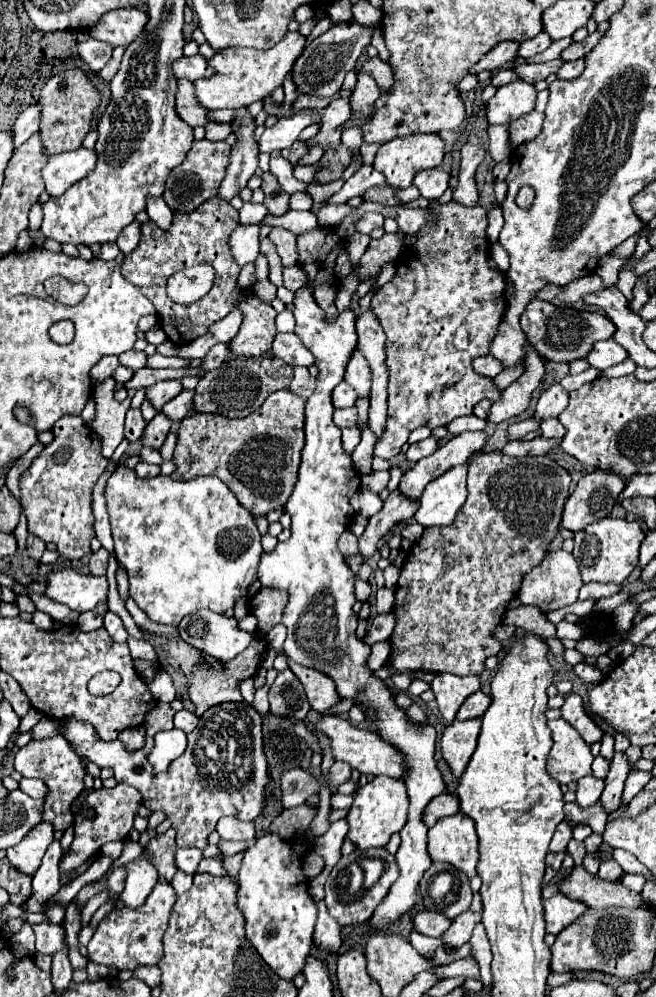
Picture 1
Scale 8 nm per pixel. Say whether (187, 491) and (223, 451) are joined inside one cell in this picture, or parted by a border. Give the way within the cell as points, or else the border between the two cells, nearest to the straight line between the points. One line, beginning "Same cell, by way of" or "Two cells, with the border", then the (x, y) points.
Two cells, with the border (172, 475), (174, 480), (181, 481), (190, 481), (202, 476), (218, 476), (234, 492), (238, 502), (248, 512), (251, 512), (255, 519)

